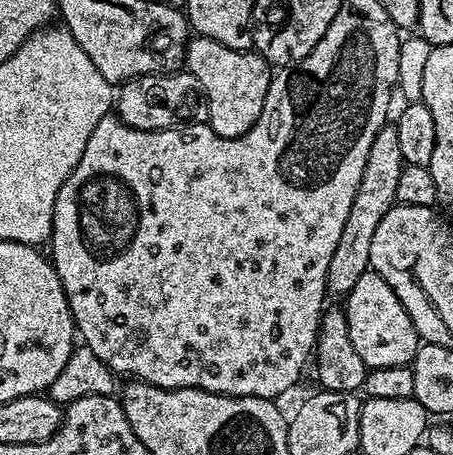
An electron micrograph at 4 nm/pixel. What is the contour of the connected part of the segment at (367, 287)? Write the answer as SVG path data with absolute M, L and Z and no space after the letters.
M363 274L345 295L345 309L349 340L353 340L357 356L361 356L361 360L368 366L403 366L414 359L421 345L419 333L415 331L415 322L397 292L380 274Z

